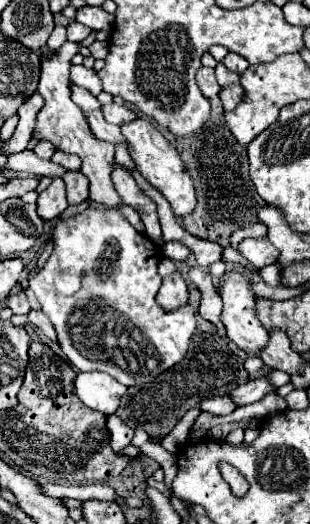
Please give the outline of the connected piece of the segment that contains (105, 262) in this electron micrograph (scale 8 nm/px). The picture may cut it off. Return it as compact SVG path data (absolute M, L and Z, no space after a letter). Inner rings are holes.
M87 207L83 213L77 213L73 217L67 217L67 219L59 219L55 229L53 229L53 251L43 267L43 271L33 277L29 281L29 287L31 291L35 293L35 297L41 301L43 305L43 313L51 319L55 331L57 331L57 337L59 337L59 345L63 349L63 353L67 355L67 359L71 361L71 365L77 369L77 371L103 371L103 373L109 373L113 379L117 379L121 385L139 385L139 383L147 383L151 379L155 379L157 375L161 375L163 371L171 369L173 365L181 363L185 359L185 353L189 349L189 343L191 343L191 337L195 333L195 310L188 303L182 307L179 307L177 311L165 311L161 305L157 305L155 301L155 295L161 287L161 277L157 275L157 265L161 261L163 253L159 247L155 247L155 243L151 239L147 239L143 233L135 231L131 227L131 223L115 209L95 209L95 207Z

